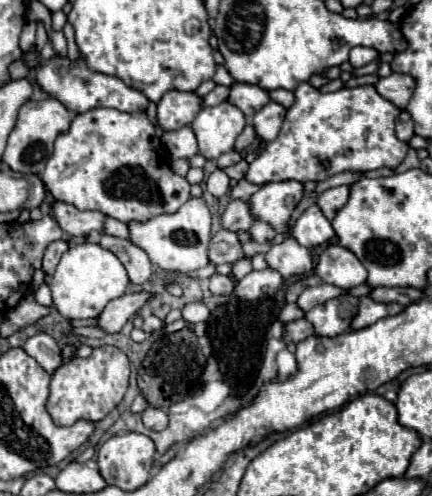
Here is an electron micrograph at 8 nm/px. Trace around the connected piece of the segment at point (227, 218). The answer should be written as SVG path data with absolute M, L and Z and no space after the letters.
M234 199L226 207L222 215L222 227L230 231L248 231L254 223L254 215L250 215L250 205L248 201Z

